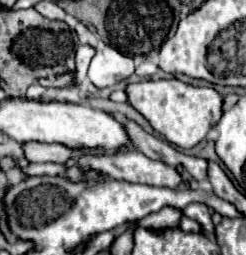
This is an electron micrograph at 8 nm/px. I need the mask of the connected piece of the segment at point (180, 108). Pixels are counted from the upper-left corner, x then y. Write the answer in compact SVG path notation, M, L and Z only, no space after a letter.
M175 78L169 80L141 80L125 88L127 102L159 132L167 142L179 148L193 148L219 122L223 98L209 86L191 86Z

